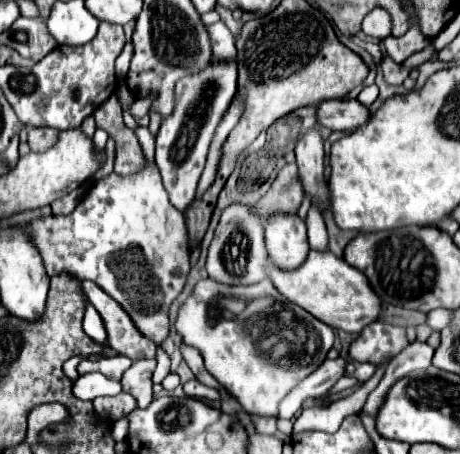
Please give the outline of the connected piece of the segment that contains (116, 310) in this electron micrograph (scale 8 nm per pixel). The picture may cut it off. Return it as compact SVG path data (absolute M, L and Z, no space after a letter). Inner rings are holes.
M84 280L82 288L104 320L110 348L114 348L118 354L124 354L132 360L156 356L156 344L152 340L146 340L146 336L142 336L138 328L134 328L130 316L126 314L124 308L118 306L114 298L110 298L106 292L102 292L102 288L98 288L98 284L90 280Z

